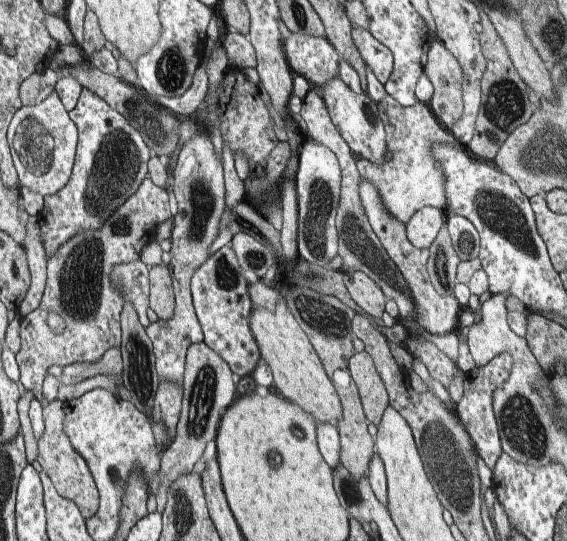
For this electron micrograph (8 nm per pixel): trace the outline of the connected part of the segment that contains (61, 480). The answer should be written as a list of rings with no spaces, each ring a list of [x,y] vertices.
[[[53,400],[49,405],[43,408],[43,417],[45,429],[43,435],[38,439],[39,455],[37,461],[49,475],[57,493],[69,501],[73,501],[79,508],[81,515],[88,520],[97,513],[100,497],[98,489],[83,459],[82,455],[77,453],[77,450],[71,445],[71,440],[67,437],[64,430],[63,419],[65,419],[65,412],[63,411],[63,402],[61,400]]]

